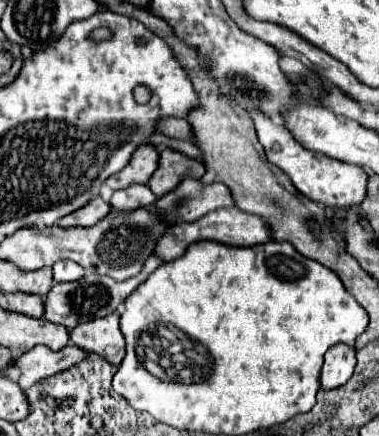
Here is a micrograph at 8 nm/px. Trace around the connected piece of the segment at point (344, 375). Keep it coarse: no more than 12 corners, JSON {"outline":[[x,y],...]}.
{"outline":[[337,344],[325,354],[321,388],[343,386],[355,368],[355,348]]}

